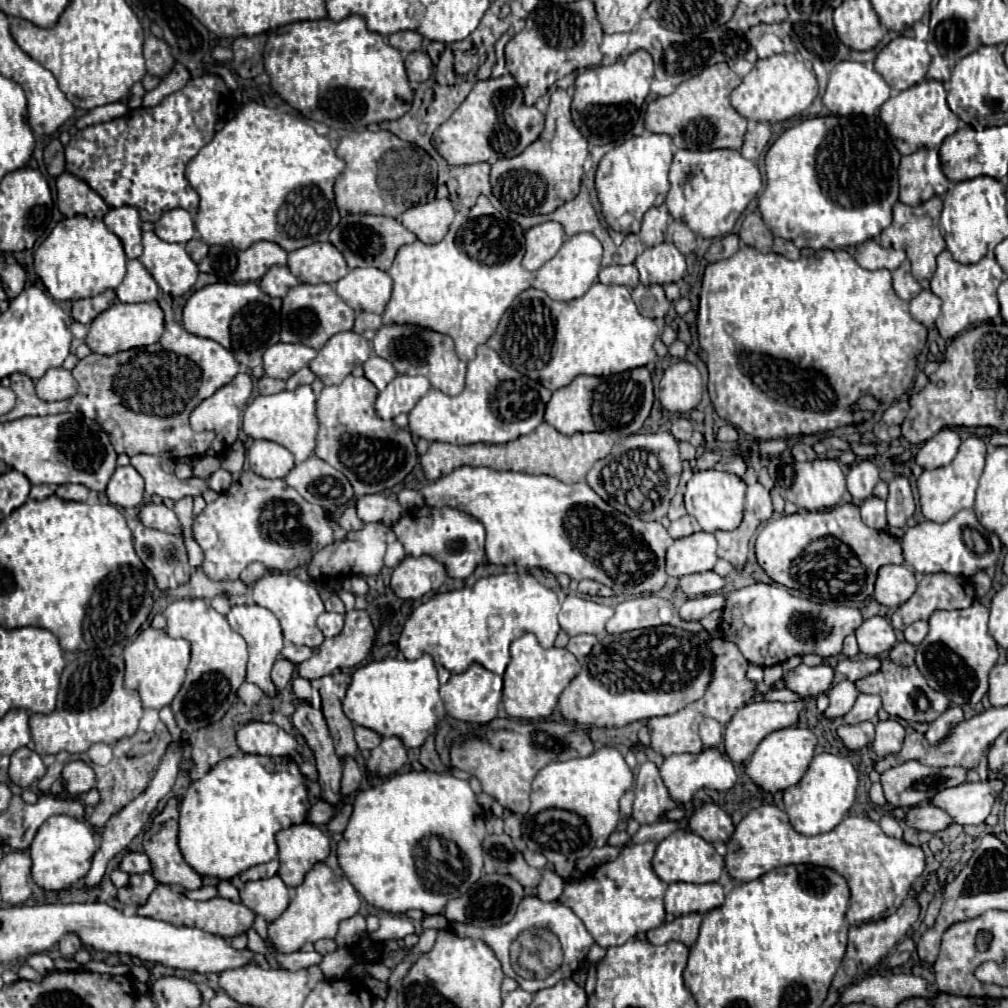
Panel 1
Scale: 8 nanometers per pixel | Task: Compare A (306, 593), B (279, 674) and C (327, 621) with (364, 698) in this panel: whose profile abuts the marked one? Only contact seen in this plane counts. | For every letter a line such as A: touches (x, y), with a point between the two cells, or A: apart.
A: apart
B: apart
C: apart

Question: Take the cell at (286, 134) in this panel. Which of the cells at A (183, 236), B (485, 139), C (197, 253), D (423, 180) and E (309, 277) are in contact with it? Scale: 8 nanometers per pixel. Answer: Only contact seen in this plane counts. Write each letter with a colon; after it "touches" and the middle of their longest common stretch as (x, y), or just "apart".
A: touches (194, 226)
B: apart
C: touches (202, 240)
D: touches (336, 180)
E: touches (308, 245)

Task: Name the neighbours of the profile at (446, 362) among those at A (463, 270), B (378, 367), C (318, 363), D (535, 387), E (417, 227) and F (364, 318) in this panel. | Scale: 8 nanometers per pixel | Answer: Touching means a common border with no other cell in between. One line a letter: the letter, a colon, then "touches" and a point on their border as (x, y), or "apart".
A: touches (430, 329)
B: touches (388, 361)
C: touches (372, 348)
D: touches (444, 392)
E: apart
F: touches (377, 331)

